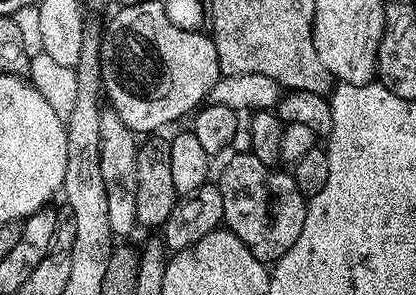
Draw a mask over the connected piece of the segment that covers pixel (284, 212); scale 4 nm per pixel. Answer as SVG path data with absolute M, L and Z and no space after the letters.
M253 151L244 153L234 153L231 161L222 169L222 174L216 178L216 184L220 195L224 199L224 215L222 216L225 228L236 234L242 242L264 263L273 263L279 261L286 253L292 243L300 235L304 227L304 218L306 218L307 198L298 190L298 185L289 172L281 173L281 168L271 167Z

